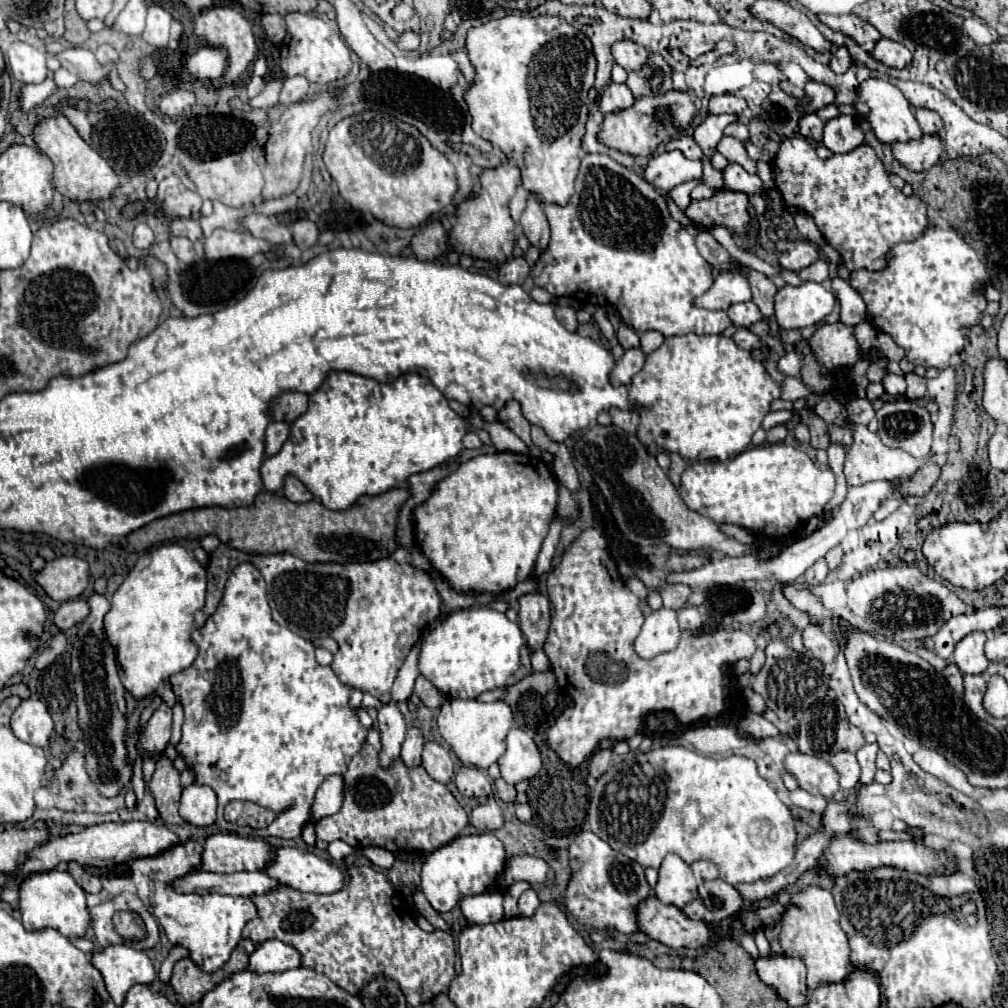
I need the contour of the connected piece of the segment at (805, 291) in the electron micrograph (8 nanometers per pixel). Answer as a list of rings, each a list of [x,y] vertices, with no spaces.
[[[801,283],[799,287],[785,285],[783,289],[777,291],[775,295],[775,319],[781,329],[803,329],[807,325],[821,323],[835,305],[835,295],[827,291],[821,283]]]

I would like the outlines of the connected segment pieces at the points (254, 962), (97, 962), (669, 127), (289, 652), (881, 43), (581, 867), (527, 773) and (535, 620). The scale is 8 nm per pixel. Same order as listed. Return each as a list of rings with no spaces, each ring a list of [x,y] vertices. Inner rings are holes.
[[[265,941],[249,957],[249,969],[255,973],[281,973],[301,967],[301,953],[281,941]]]
[[[127,943],[111,945],[91,955],[91,963],[101,971],[105,987],[115,1005],[123,1005],[125,993],[137,983],[151,983],[155,969],[145,951],[137,951]]]
[[[669,91],[659,97],[641,97],[631,109],[605,115],[599,131],[599,141],[621,153],[649,157],[657,151],[661,143],[669,143],[669,139],[681,135],[693,123],[693,111],[695,105],[691,93]]]
[[[243,563],[243,565],[237,565],[229,579],[227,579],[227,585],[225,585],[225,591],[223,591],[223,599],[217,607],[217,611],[209,617],[209,621],[205,621],[203,627],[195,629],[193,631],[193,641],[199,645],[199,655],[197,659],[193,661],[191,667],[187,667],[185,671],[173,675],[169,681],[175,689],[175,695],[177,699],[181,701],[183,709],[185,709],[185,723],[183,723],[183,735],[181,735],[181,741],[175,745],[175,751],[177,755],[181,755],[187,763],[187,767],[195,773],[195,783],[197,785],[209,785],[217,799],[219,799],[219,809],[217,809],[217,825],[221,827],[223,833],[231,833],[231,823],[227,823],[223,819],[223,807],[229,803],[229,801],[253,801],[257,805],[263,805],[267,809],[271,809],[277,819],[265,829],[265,835],[271,835],[271,837],[281,837],[281,839],[295,839],[301,835],[305,823],[309,821],[311,817],[311,805],[315,801],[315,791],[319,789],[319,785],[329,777],[329,775],[335,775],[335,773],[345,773],[347,771],[347,765],[351,761],[351,757],[363,747],[363,741],[365,741],[365,735],[367,735],[367,729],[357,721],[353,709],[349,707],[349,687],[343,685],[337,675],[333,673],[331,667],[321,667],[317,661],[315,661],[315,647],[311,645],[311,641],[307,639],[301,639],[299,635],[295,635],[293,631],[289,631],[287,627],[281,627],[273,617],[271,617],[271,611],[269,611],[269,605],[267,605],[267,597],[265,597],[265,581],[261,579],[261,573],[251,565],[251,563]]]
[[[879,39],[875,49],[871,51],[871,57],[881,61],[883,65],[895,67],[895,69],[903,69],[905,65],[911,63],[911,51],[891,39]]]
[[[583,831],[569,845],[569,867],[571,879],[565,891],[565,909],[571,919],[595,929],[617,929],[629,935],[639,931],[637,907],[655,895],[639,863],[611,849],[595,833]]]
[[[519,727],[511,729],[507,735],[507,751],[497,761],[501,777],[515,785],[523,779],[533,779],[541,771],[541,753],[535,741]]]
[[[529,593],[519,597],[519,627],[531,651],[543,647],[549,621],[549,599],[543,593]]]

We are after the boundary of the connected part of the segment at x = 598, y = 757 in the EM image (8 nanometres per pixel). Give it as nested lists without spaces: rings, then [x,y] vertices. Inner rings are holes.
[[[601,749],[597,751],[591,761],[589,761],[589,773],[593,777],[601,777],[607,769],[609,769],[609,761],[611,761],[611,751],[609,749]]]

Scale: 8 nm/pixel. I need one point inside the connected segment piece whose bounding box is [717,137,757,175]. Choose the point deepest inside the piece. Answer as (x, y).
(732, 148)

